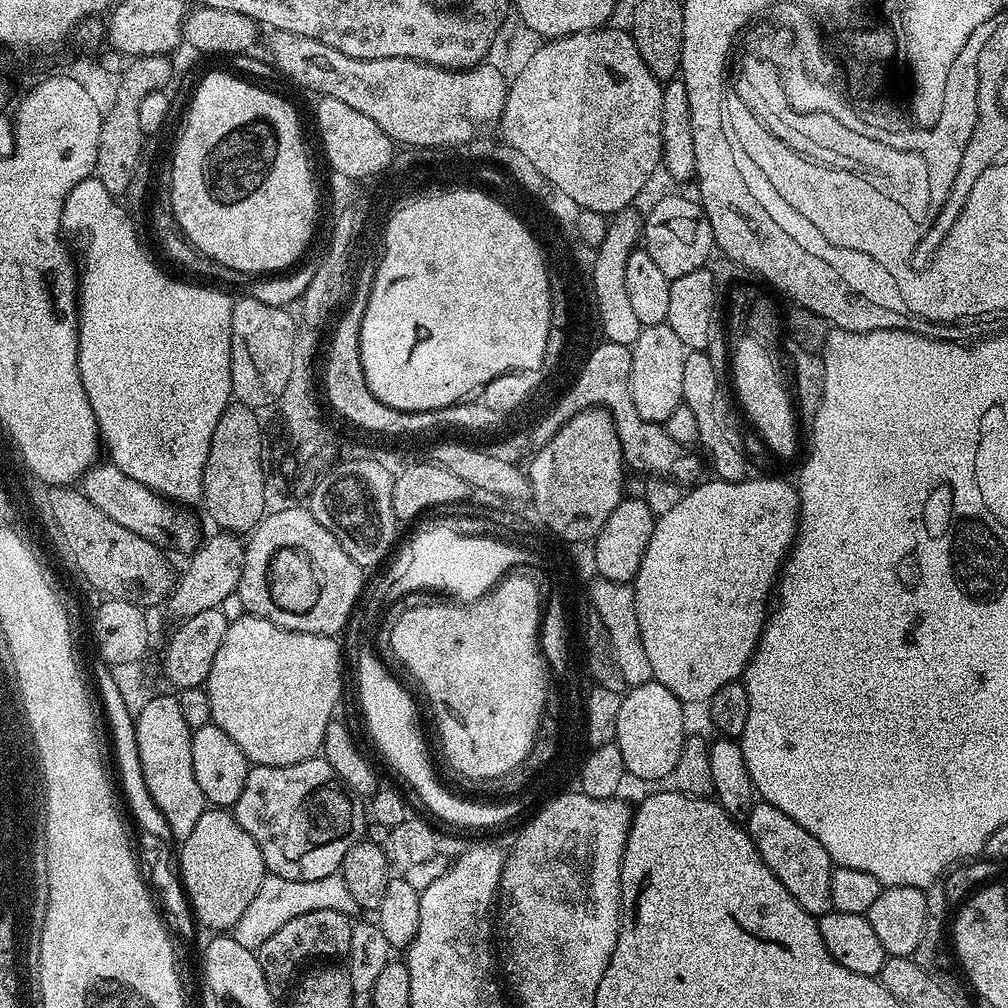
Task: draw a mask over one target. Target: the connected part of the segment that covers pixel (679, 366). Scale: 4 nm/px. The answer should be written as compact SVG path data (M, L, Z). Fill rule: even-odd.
M668 323L641 328L638 338L630 346L632 365L629 374L629 392L634 410L646 418L646 422L664 424L670 414L684 403L682 394L682 373L686 367L688 352L682 338L670 330Z

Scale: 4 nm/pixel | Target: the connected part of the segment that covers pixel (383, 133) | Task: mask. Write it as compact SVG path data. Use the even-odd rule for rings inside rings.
M321 96L315 102L316 124L320 127L320 140L324 143L323 155L328 156L336 168L352 176L360 176L361 173L376 172L377 168L383 168L391 160L392 140L384 126L346 106L346 102L338 102L338 98Z

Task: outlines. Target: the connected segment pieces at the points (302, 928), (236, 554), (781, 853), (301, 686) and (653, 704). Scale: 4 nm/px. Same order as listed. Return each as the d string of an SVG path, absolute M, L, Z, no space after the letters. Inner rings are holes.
M310 910L310 914L298 914L298 918L286 922L286 926L281 926L275 934L270 934L270 938L266 938L266 942L262 942L258 949L262 974L266 978L268 989L273 994L280 994L287 986L292 971L311 956L347 957L352 926L353 921L338 910Z
M223 530L203 541L200 547L191 555L188 569L184 577L175 581L174 587L166 600L166 607L177 616L177 621L183 622L198 614L204 608L219 608L228 595L235 593L240 587L242 570L244 569L245 541L239 535Z
M763 802L753 803L746 817L746 831L748 837L756 844L762 862L770 866L778 882L782 882L782 886L790 890L790 898L794 898L794 902L798 902L802 910L817 918L833 911L830 878L834 865L830 854L826 854L826 846L822 846L822 842L818 842L814 834L802 830L802 826L798 826L794 818L782 814L778 806L770 806Z
M240 614L237 620L235 617L229 623L226 638L222 638L218 654L214 654L214 666L210 666L206 681L212 723L238 742L242 754L253 765L283 768L313 759L323 749L326 726L337 715L340 691L344 692L345 688L346 660L336 636L286 630L251 614Z
M655 682L629 687L622 697L614 743L620 747L625 773L640 780L671 777L686 739L685 705L666 686Z

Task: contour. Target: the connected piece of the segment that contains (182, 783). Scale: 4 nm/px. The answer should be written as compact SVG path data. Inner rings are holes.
M149 695L142 710L135 716L139 761L150 798L162 812L169 827L171 839L183 842L202 818L206 801L194 778L194 758L190 754L192 727L182 716L182 706L175 695Z

